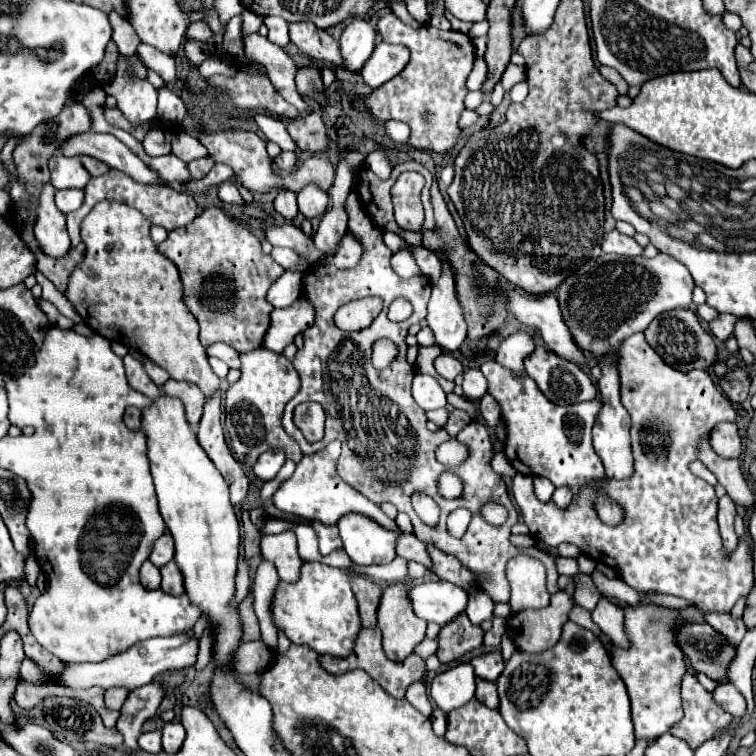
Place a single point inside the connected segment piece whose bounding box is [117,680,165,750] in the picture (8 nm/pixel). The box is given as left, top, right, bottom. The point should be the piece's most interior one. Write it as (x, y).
(142, 704)

